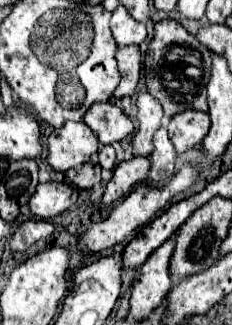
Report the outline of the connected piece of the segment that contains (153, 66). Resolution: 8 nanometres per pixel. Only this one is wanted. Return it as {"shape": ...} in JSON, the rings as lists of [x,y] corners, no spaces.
{"shape":[[[165,18],[155,24],[155,36],[149,42],[143,64],[147,90],[161,102],[167,116],[175,116],[185,110],[207,112],[205,86],[211,74],[211,50],[197,42],[197,38],[189,34],[179,20]]]}

